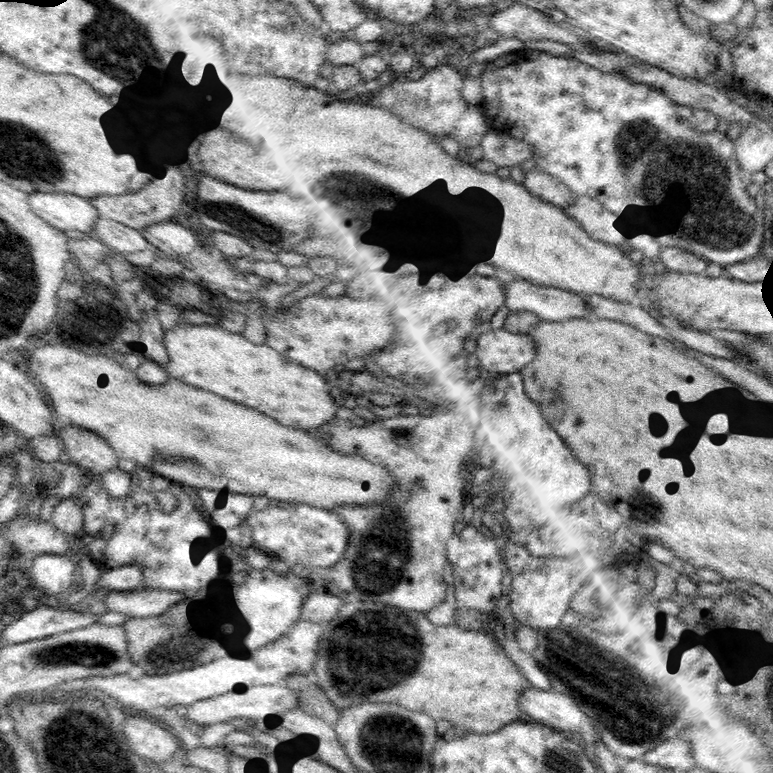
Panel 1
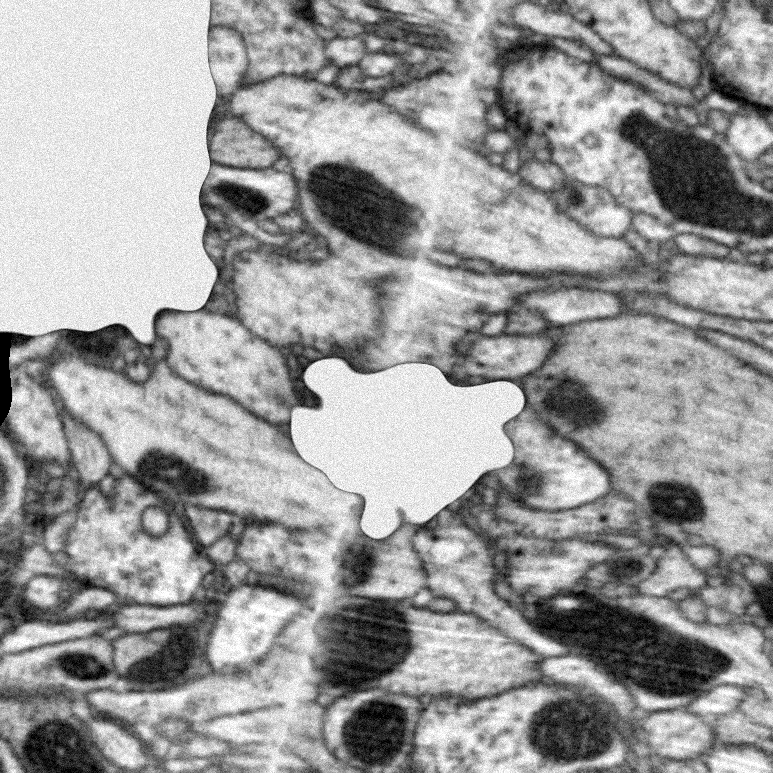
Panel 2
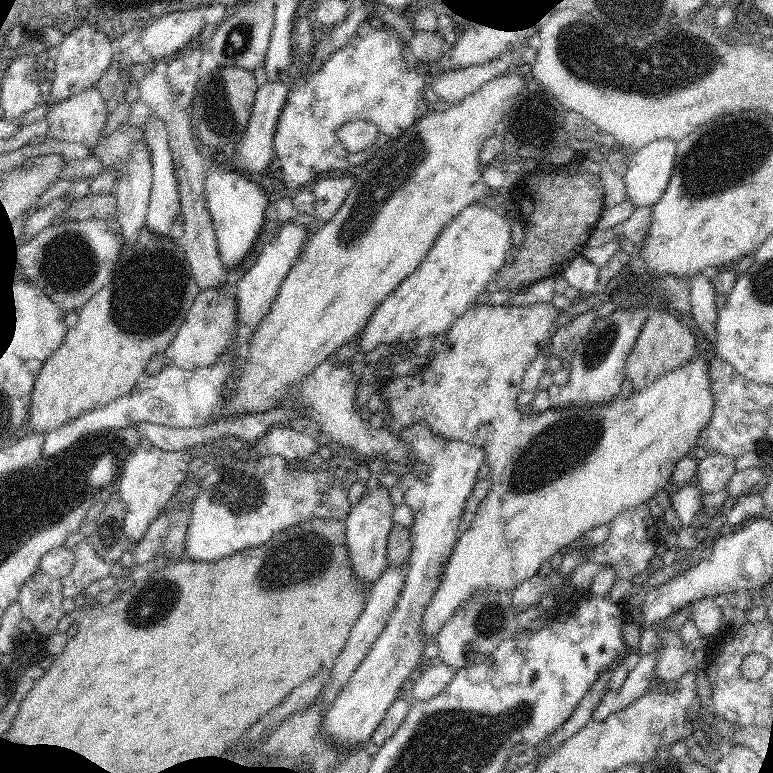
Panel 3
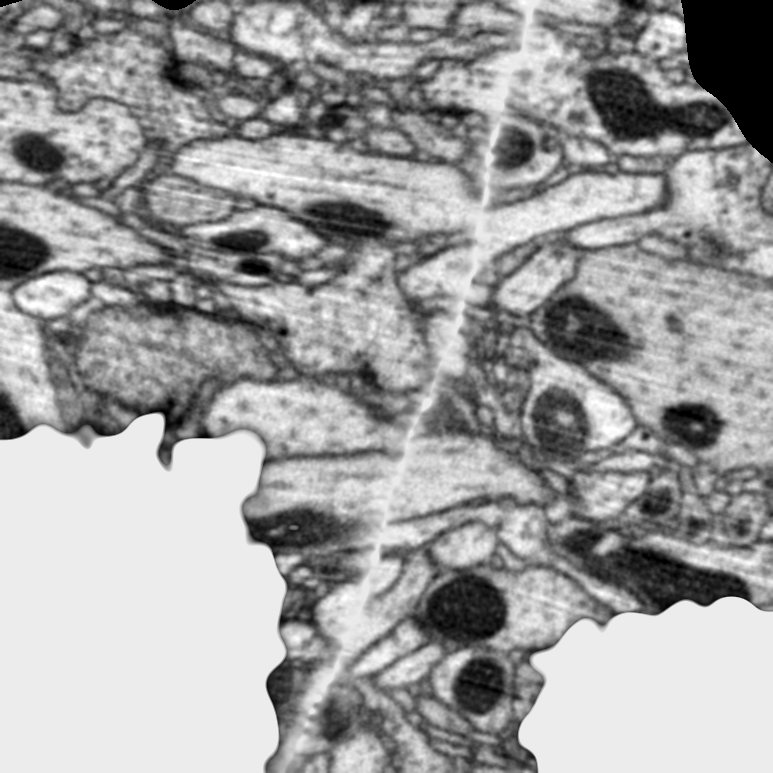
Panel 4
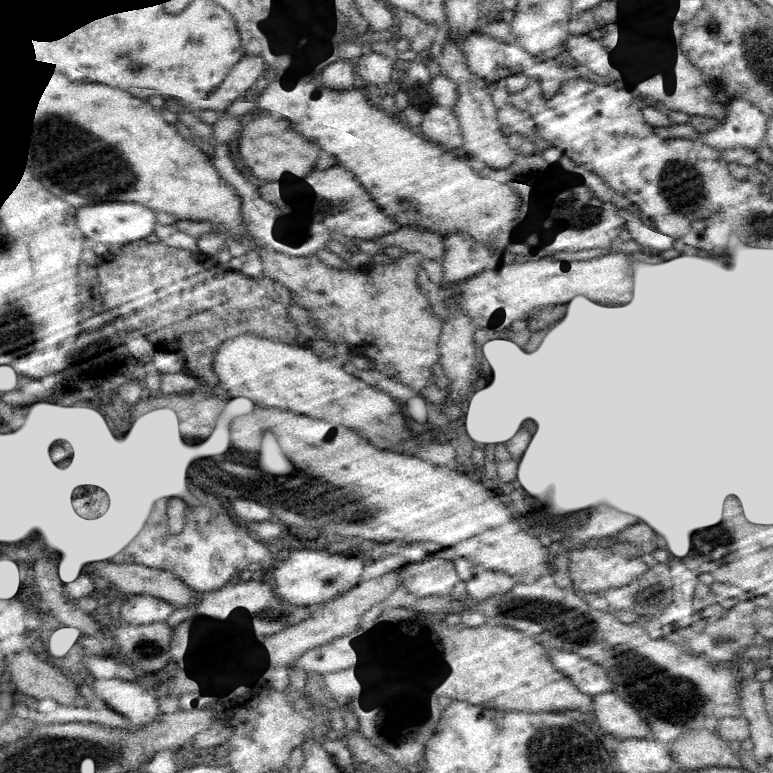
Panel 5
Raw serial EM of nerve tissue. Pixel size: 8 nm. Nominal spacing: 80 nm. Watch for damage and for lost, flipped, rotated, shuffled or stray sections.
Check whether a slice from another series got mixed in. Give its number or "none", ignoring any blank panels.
none

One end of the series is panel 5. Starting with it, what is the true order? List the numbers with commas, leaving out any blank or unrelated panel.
5, 4, 3, 2, 1

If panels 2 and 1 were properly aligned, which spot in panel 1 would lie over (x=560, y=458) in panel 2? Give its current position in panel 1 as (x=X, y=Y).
(x=555, y=453)

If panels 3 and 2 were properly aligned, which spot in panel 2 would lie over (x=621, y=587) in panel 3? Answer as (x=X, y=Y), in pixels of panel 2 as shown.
(x=488, y=73)

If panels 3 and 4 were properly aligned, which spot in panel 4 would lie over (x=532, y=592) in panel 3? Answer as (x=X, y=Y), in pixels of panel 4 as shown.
(x=460, y=152)

